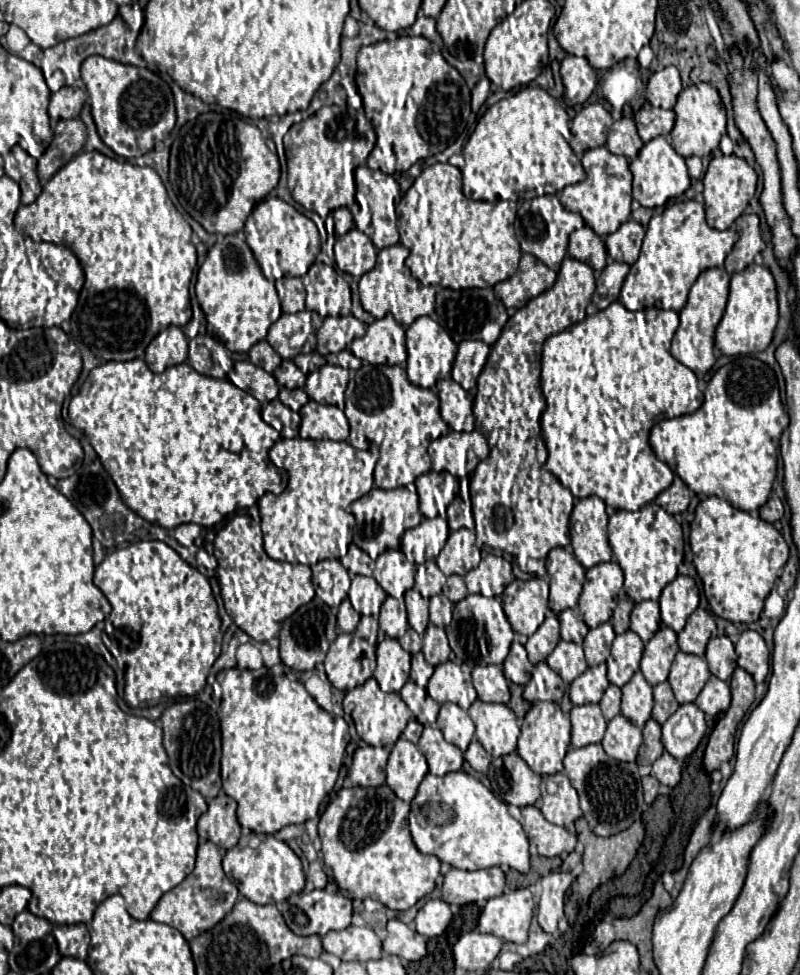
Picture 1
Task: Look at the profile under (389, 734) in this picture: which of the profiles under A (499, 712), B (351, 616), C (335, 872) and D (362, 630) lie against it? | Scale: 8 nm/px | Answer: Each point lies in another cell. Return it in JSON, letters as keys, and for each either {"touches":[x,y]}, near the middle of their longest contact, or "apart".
{"A":"apart","B":"apart","C":"apart","D":"apart"}

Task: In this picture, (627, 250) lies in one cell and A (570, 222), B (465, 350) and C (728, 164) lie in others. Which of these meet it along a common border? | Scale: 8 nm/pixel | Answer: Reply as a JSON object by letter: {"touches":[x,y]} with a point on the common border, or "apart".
{"A":"apart","B":"apart","C":"apart"}

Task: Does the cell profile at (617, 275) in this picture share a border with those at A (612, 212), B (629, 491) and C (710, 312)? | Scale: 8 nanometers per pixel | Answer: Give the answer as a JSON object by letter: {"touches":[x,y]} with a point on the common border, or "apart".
{"A":"apart","B":{"touches":[607,306]},"C":"apart"}

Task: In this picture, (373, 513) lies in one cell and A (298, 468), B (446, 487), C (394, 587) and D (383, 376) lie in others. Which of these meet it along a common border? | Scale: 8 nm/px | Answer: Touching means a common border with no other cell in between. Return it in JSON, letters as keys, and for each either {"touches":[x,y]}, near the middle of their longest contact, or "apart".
{"A":{"touches":[353,514]},"B":{"touches":[418,500]},"C":{"touches":[385,550]},"D":{"touches":[393,488]}}

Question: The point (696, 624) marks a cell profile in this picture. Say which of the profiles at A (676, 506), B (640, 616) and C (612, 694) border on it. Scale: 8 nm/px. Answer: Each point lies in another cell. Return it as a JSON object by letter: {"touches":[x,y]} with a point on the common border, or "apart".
{"A":"apart","B":"apart","C":"apart"}

